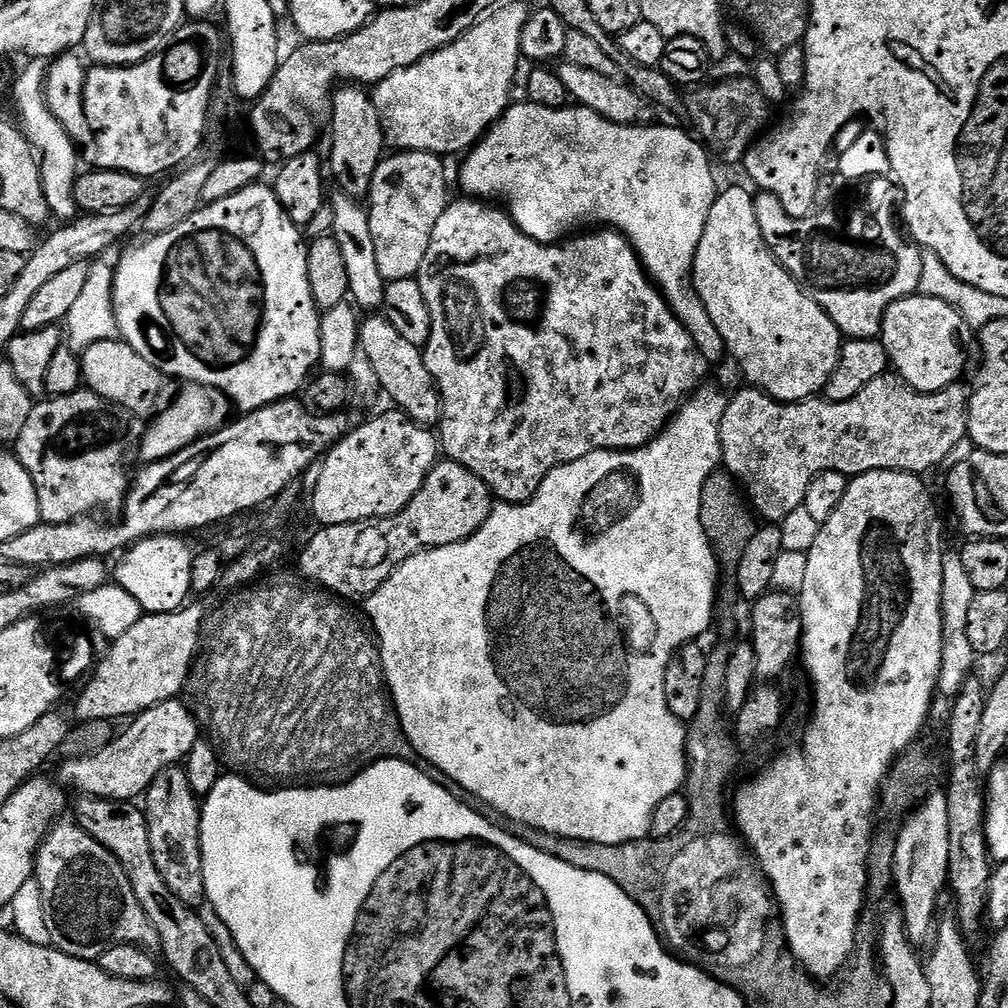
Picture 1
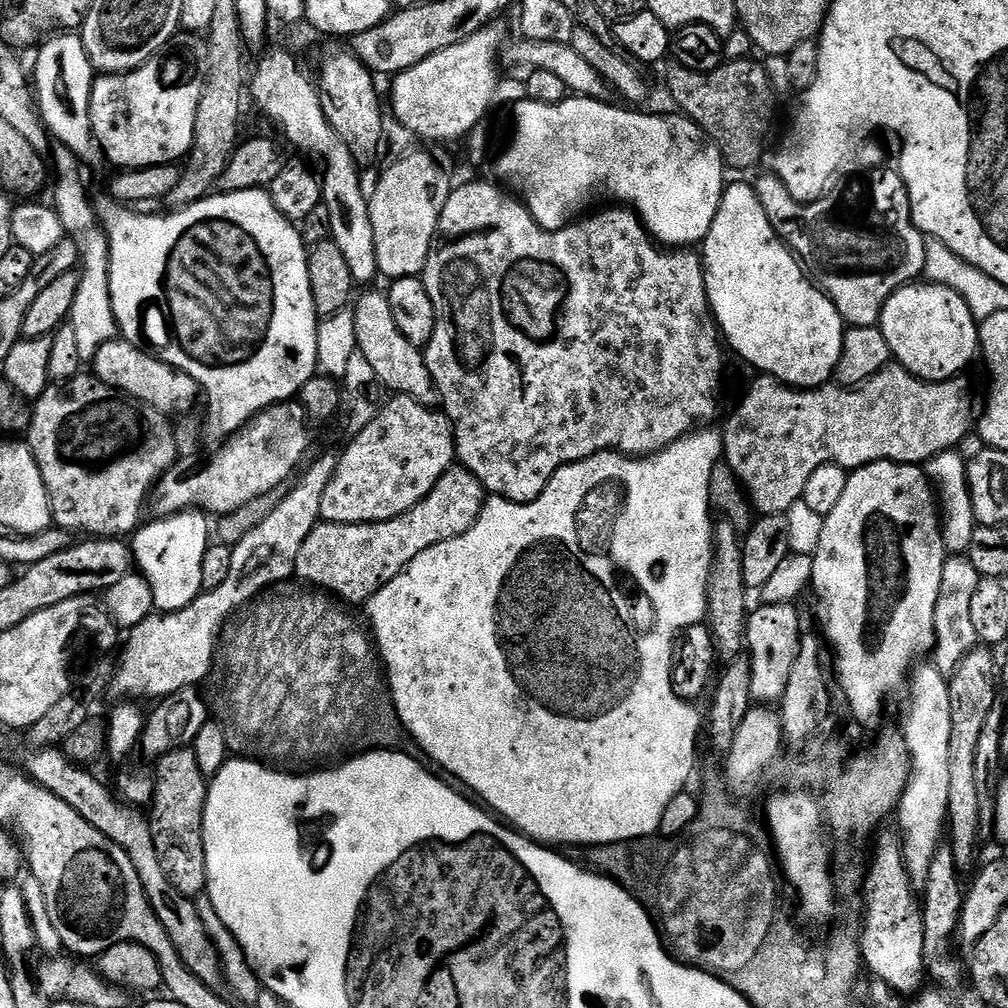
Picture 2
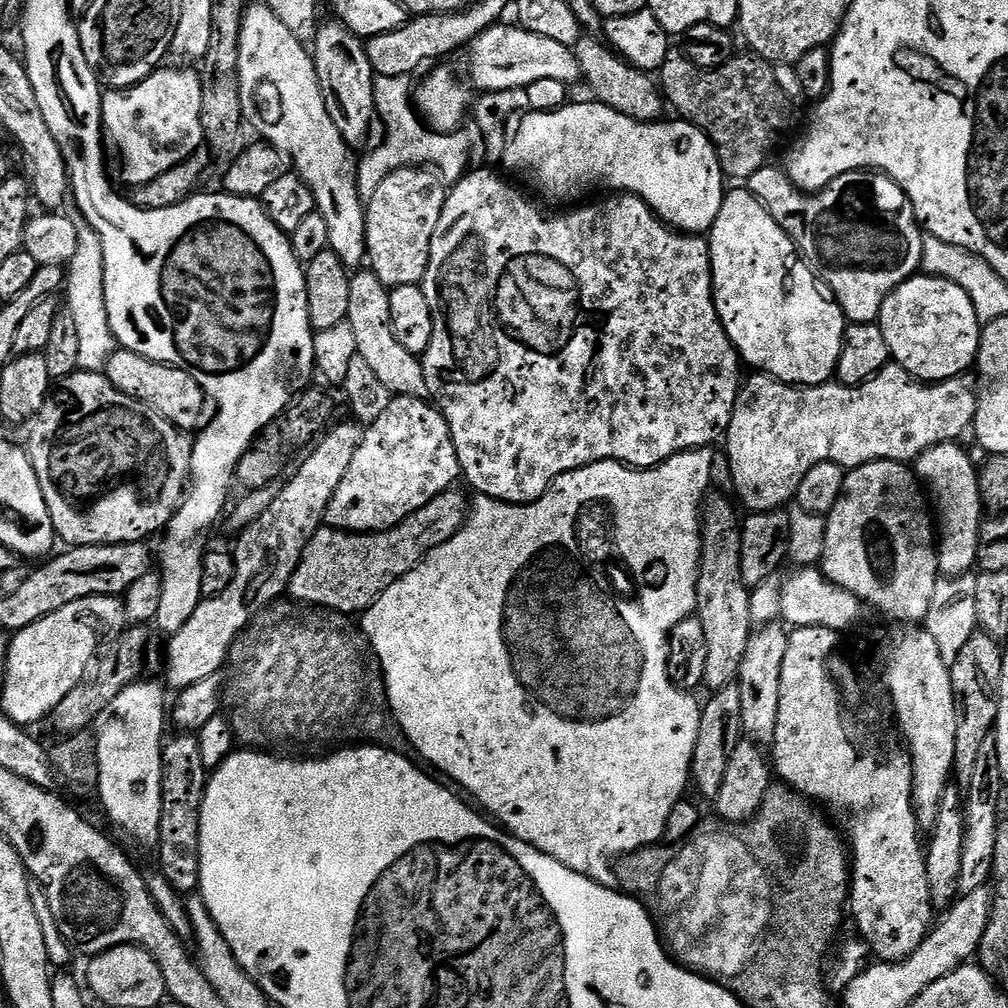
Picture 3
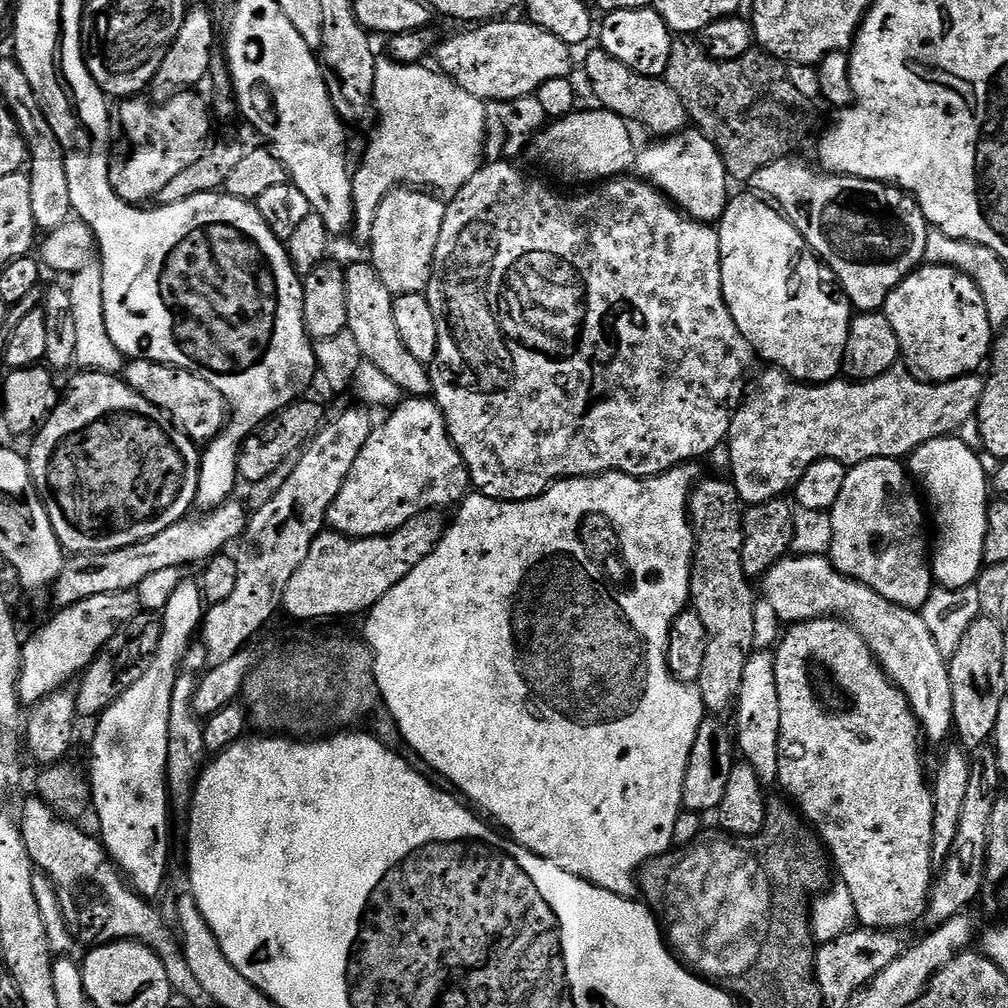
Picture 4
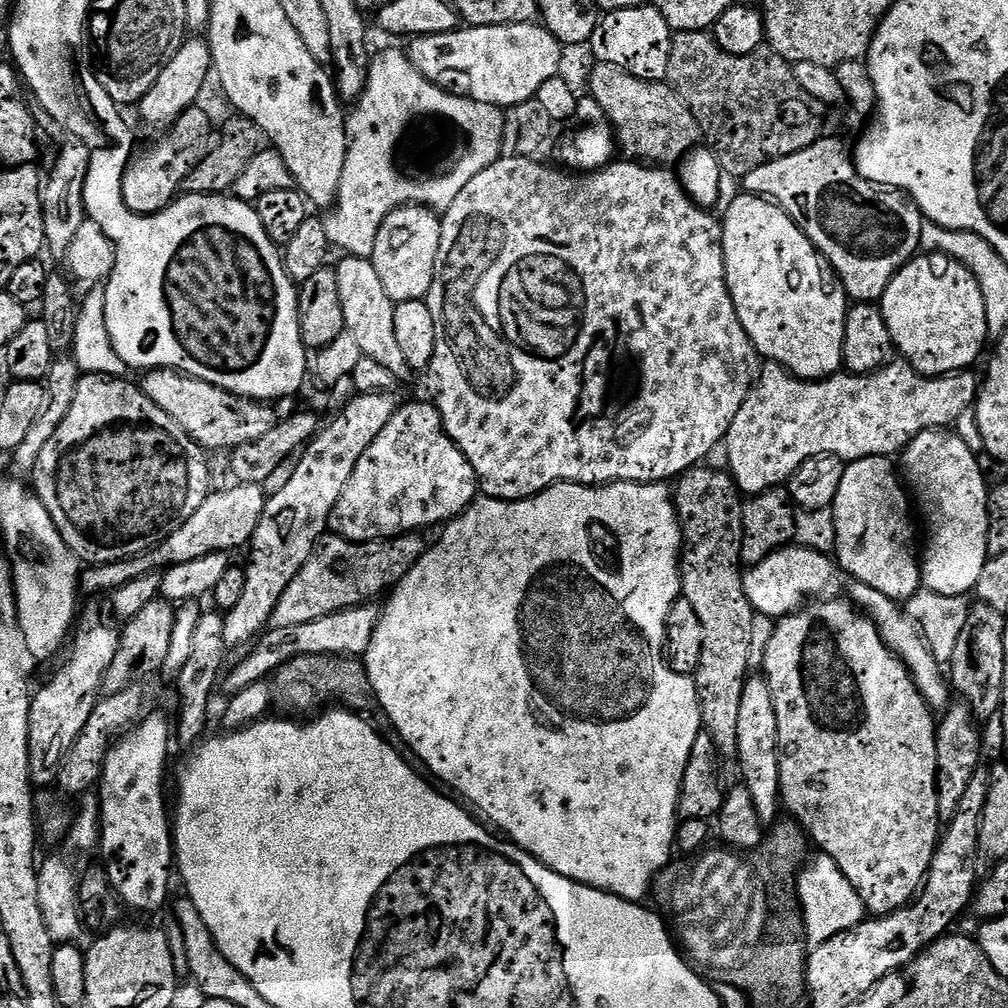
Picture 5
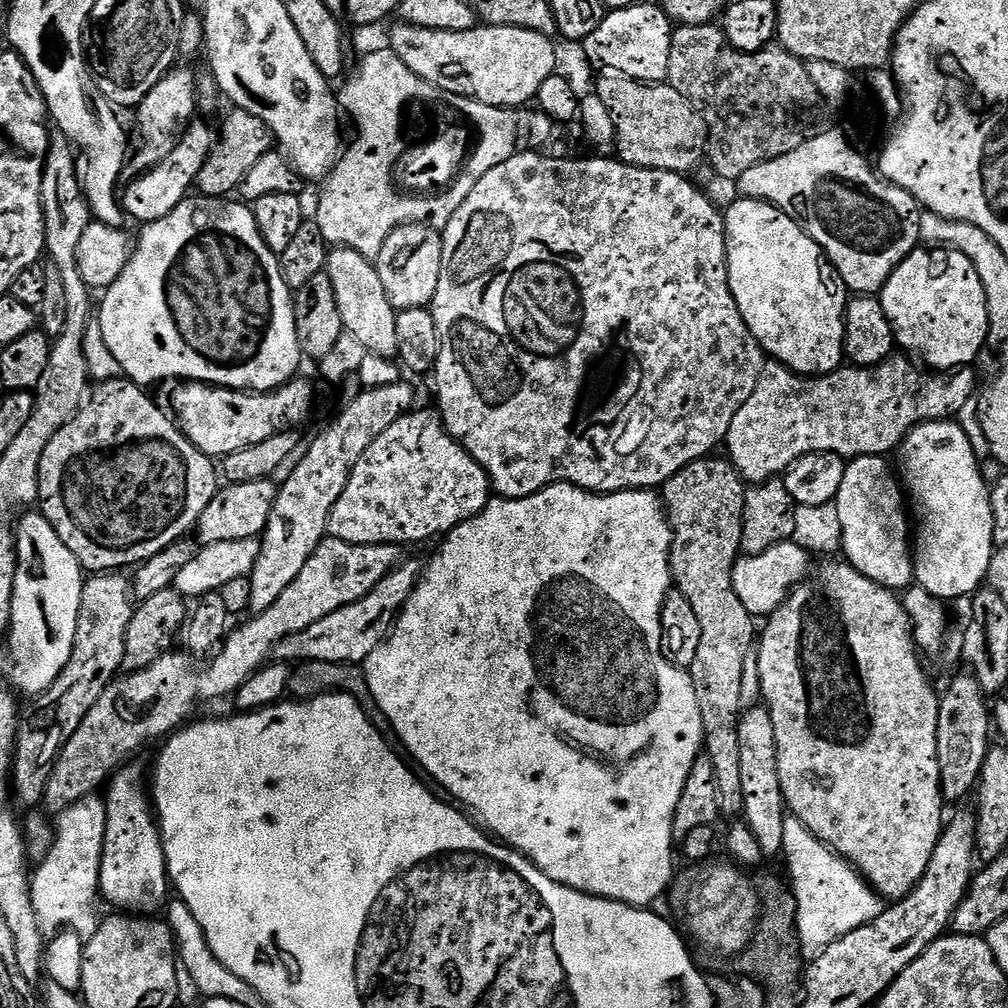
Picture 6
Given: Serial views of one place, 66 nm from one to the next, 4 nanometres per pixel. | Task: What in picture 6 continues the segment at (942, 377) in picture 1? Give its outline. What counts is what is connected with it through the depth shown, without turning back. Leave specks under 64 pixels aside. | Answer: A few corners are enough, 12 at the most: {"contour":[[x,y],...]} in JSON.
{"contour":[[918,246],[878,299],[897,345],[932,370],[988,344],[974,262]]}

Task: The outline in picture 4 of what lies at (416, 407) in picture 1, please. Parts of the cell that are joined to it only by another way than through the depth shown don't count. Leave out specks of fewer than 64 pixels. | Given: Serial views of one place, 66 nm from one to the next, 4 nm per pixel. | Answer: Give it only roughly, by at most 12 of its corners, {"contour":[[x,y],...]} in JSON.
{"contour":[[371,263],[347,265],[347,331],[393,389],[432,391]]}

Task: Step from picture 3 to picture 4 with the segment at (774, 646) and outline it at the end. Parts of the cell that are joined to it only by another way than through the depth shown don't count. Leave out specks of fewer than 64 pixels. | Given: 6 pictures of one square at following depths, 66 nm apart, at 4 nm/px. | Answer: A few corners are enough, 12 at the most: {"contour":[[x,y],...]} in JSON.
{"contour":[[753,651],[734,705],[743,763],[775,785],[782,710],[776,657]]}

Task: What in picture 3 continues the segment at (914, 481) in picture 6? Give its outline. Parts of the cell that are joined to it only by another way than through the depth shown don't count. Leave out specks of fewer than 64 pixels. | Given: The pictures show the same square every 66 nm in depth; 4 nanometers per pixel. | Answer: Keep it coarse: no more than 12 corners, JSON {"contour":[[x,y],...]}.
{"contour":[[959,443],[914,461],[944,576],[976,568],[977,465]]}

